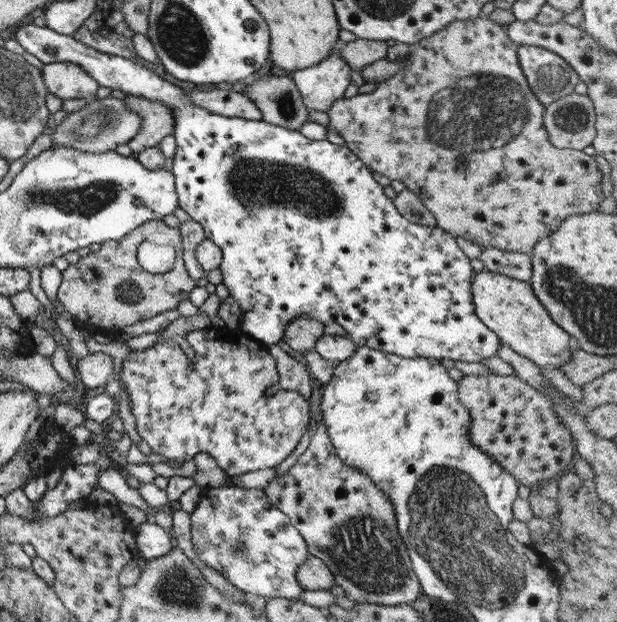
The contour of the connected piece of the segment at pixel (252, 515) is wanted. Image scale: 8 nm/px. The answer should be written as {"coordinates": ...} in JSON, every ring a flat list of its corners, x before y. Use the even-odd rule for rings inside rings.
{"coordinates":[[229,485,214,489,207,487,200,493,199,503,190,514,190,529,192,543,199,560,210,569,221,574,231,585,243,593,261,595,266,600,274,597,297,600,304,587,299,583,295,574,299,566,309,557,308,547,290,519,276,509,266,497,263,489,245,489]]}

